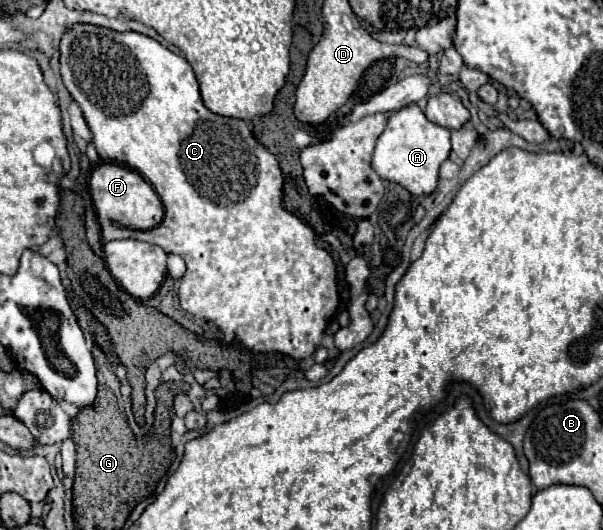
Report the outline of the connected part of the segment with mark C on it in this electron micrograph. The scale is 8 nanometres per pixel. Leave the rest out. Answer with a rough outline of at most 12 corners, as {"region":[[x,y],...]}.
{"region":[[75,23],[59,69],[103,161],[153,185],[181,307],[313,355],[337,265],[185,57]]}

